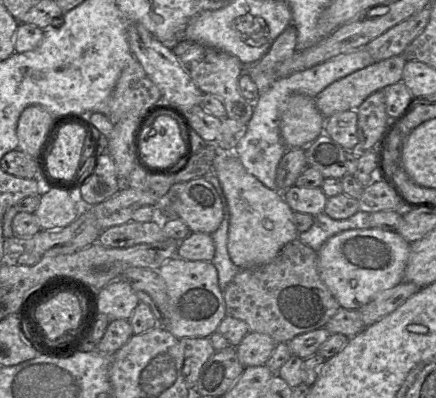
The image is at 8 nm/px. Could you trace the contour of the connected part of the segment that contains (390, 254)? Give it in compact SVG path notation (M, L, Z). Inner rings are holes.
M377 228L350 229L330 237L318 251L318 267L322 281L340 307L359 309L380 292L404 279L410 243L396 231Z

